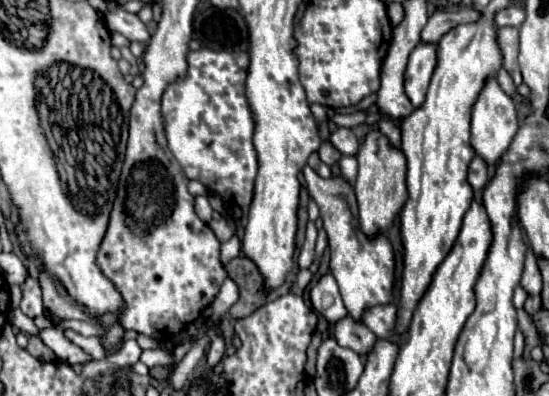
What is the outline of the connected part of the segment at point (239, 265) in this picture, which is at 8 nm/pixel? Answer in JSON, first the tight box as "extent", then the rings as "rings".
{"extent":[226,256,266,318],"rings":[[[238,256],[230,260],[226,266],[226,272],[240,288],[240,300],[230,308],[232,318],[248,316],[264,304],[264,298],[266,298],[264,288],[262,288],[264,282],[258,268],[254,268],[254,262],[250,258]]]}

